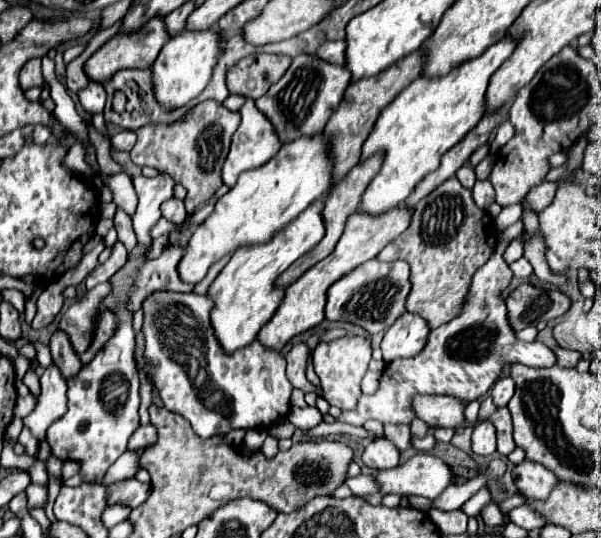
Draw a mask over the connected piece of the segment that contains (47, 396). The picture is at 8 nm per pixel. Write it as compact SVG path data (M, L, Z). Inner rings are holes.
M52 364L40 378L42 392L38 396L38 404L30 416L24 418L24 424L32 430L38 440L44 440L44 432L48 426L64 416L66 410L66 382L62 380L58 368Z

